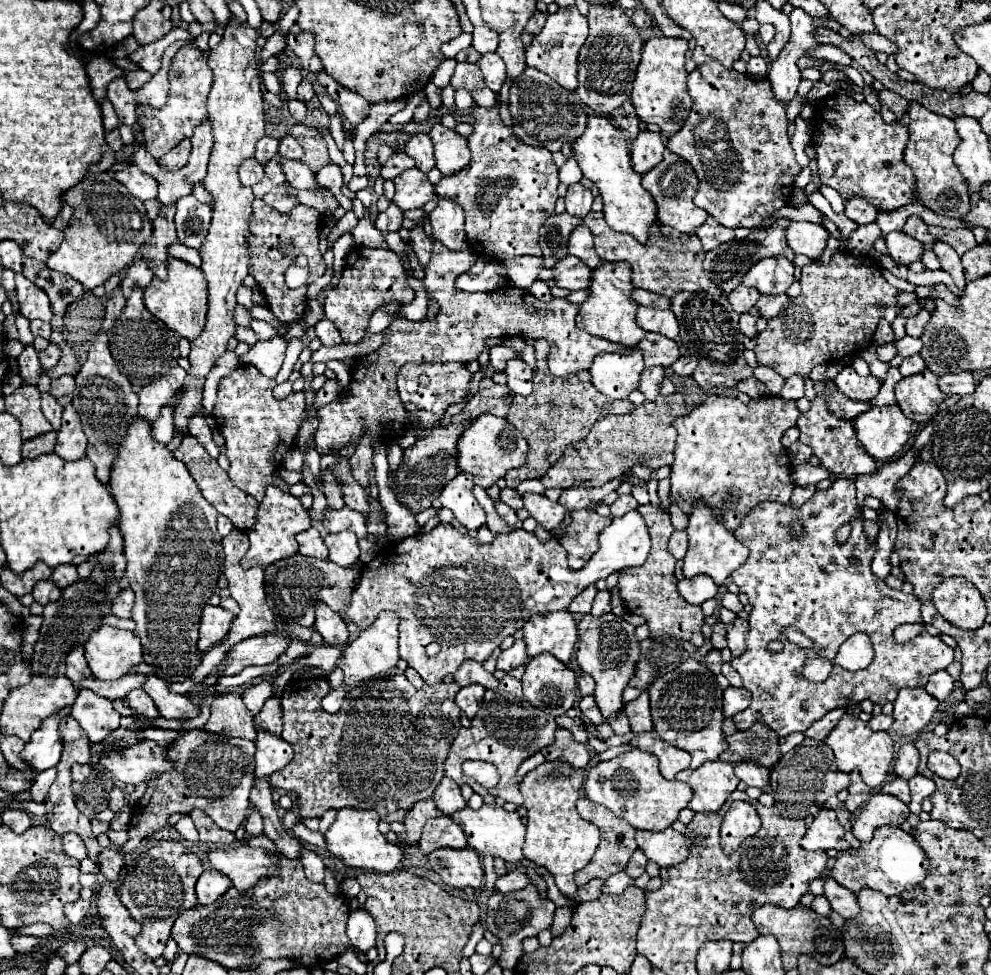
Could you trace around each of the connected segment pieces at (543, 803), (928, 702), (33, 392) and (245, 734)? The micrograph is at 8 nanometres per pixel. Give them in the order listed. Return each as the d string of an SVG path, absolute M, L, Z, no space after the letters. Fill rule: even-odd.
M544 762L532 772L528 772L520 782L520 792L524 796L524 806L528 808L528 832L524 842L524 856L554 874L555 883L572 900L578 892L574 884L574 872L584 868L598 846L600 834L594 824L582 820L576 812L576 802L580 798L580 788L584 782L584 772L572 768L566 762Z
M902 688L894 700L892 730L898 736L914 736L926 730L938 712L940 702L924 688Z
M24 384L6 396L6 412L20 420L24 440L52 432L52 424L46 420L40 408L40 390L32 384Z
M240 694L216 696L210 710L210 718L204 726L208 732L216 732L230 738L254 740L256 728L252 724L252 712L246 708Z

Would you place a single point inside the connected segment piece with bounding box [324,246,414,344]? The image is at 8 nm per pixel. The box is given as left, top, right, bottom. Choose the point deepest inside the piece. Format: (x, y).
(372, 276)

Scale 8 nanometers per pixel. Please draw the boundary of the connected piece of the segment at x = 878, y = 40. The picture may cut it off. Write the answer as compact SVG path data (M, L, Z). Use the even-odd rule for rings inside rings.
M870 32L870 34L854 34L854 38L862 40L870 50L874 52L886 52L886 54L894 54L896 52L896 44L892 44L888 38L884 38L878 32Z

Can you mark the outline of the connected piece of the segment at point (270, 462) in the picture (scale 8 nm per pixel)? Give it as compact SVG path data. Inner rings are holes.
M242 364L220 380L218 402L214 406L214 418L226 438L226 456L230 460L228 476L240 490L248 492L258 502L264 498L264 488L268 484L274 484L288 492L290 484L276 476L276 470L284 454L296 442L306 408L304 392L292 392L284 400L274 398L274 382L276 380L266 378L256 366Z

